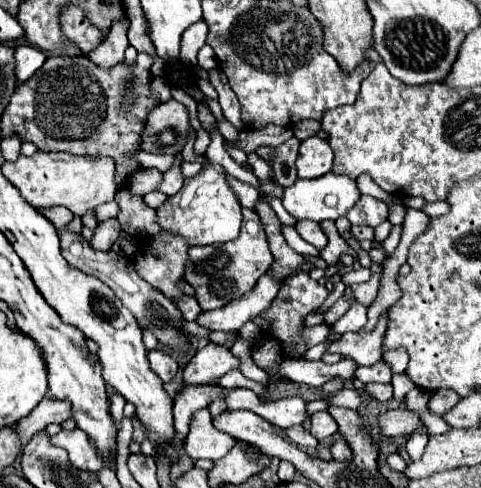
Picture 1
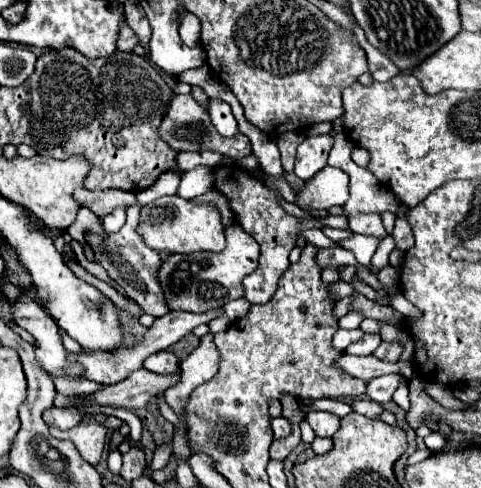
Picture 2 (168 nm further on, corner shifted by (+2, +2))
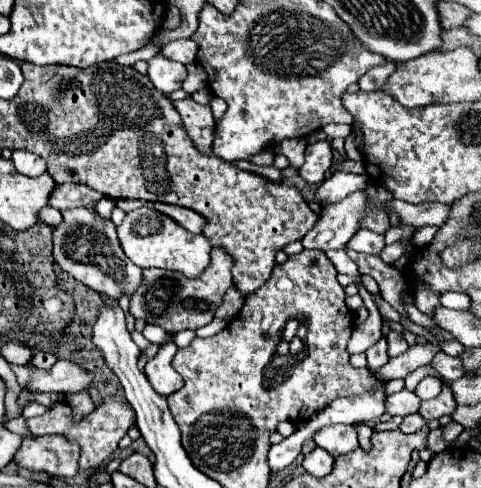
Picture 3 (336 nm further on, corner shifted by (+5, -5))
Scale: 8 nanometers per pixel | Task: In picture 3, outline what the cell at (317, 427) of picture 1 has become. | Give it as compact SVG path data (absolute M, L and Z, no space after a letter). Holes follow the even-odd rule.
M329 425L329 427L323 427L313 437L313 441L317 443L317 447L325 449L333 457L347 455L347 453L351 453L351 451L355 451L359 447L357 429L353 425Z

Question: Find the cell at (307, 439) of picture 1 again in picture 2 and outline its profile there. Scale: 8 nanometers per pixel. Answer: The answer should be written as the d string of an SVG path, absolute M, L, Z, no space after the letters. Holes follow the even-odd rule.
M278 416L272 420L272 430L274 430L274 438L282 440L284 436L288 436L292 432L292 424L284 416Z

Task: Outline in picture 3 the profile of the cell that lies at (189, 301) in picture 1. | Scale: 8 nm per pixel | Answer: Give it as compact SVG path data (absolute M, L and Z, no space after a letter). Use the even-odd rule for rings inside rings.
M87 207L65 209L61 215L63 223L53 227L53 261L79 283L97 293L105 293L113 299L119 299L121 295L131 297L141 283L141 269L137 269L121 251L113 221L103 219Z

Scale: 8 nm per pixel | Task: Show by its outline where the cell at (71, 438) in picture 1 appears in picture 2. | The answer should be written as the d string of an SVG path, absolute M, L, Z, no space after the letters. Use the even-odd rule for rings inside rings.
M82 422L78 426L74 426L72 430L56 430L50 428L50 434L58 440L70 440L76 450L80 452L80 456L90 462L92 466L96 466L102 458L102 450L104 450L104 442L106 442L106 428L102 424L96 422Z

